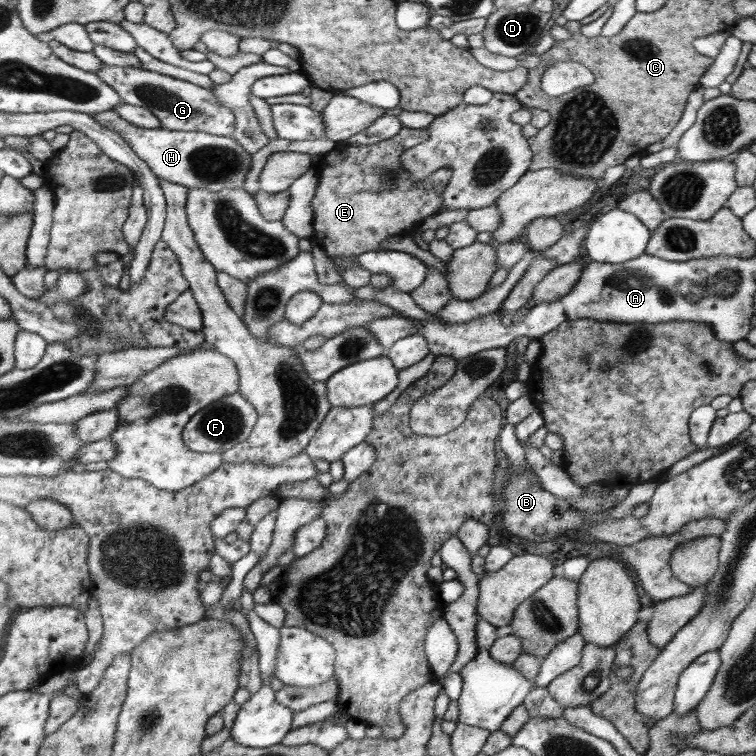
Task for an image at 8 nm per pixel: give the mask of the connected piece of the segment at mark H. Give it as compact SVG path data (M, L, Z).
M113 110L94 113L91 116L105 128L120 134L134 153L148 163L157 178L168 180L186 189L207 189L211 194L236 188L245 191L247 175L250 173L252 155L234 138L215 136L197 131L168 131L164 128L137 128L121 120Z

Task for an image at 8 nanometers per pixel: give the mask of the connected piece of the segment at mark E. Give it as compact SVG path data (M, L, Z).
M403 127L393 138L374 145L349 146L341 143L326 155L320 156L314 167L318 172L318 185L312 199L313 236L312 242L328 258L354 258L366 252L381 249L381 244L389 236L411 234L414 227L426 217L433 215L444 206L444 190L453 176L450 168L440 168L420 182L400 164L400 158L407 149L427 142L426 129Z

